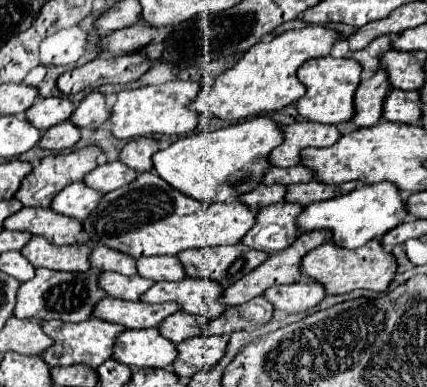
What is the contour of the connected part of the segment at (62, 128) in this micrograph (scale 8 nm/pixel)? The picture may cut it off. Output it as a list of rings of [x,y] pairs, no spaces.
[[[69,120],[51,126],[49,130],[43,132],[41,140],[39,140],[39,148],[45,150],[67,150],[71,148],[75,142],[79,140],[79,128],[75,128]]]

